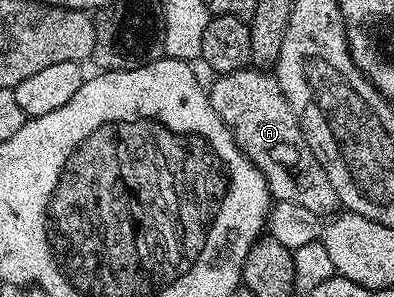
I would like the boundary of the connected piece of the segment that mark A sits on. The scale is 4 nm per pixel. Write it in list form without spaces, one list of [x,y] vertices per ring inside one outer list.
[[[246,69],[232,71],[226,75],[217,75],[214,80],[214,83],[208,84],[207,87],[211,109],[219,113],[223,125],[227,125],[227,129],[233,134],[237,148],[254,163],[259,173],[263,173],[270,196],[274,200],[285,200],[303,205],[304,208],[311,209],[312,213],[318,216],[332,216],[339,207],[335,185],[331,185],[331,177],[327,177],[323,165],[319,165],[315,153],[311,153],[311,145],[307,145],[307,137],[303,133],[301,123],[291,109],[276,74],[265,69]]]

